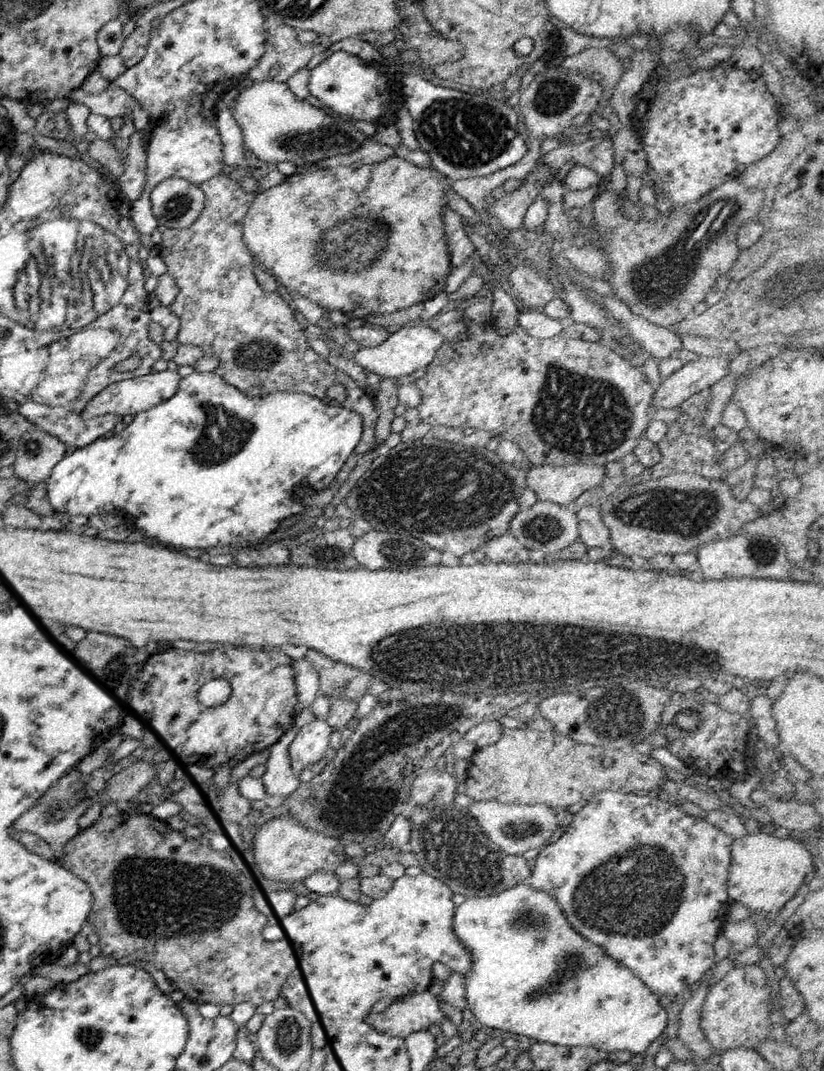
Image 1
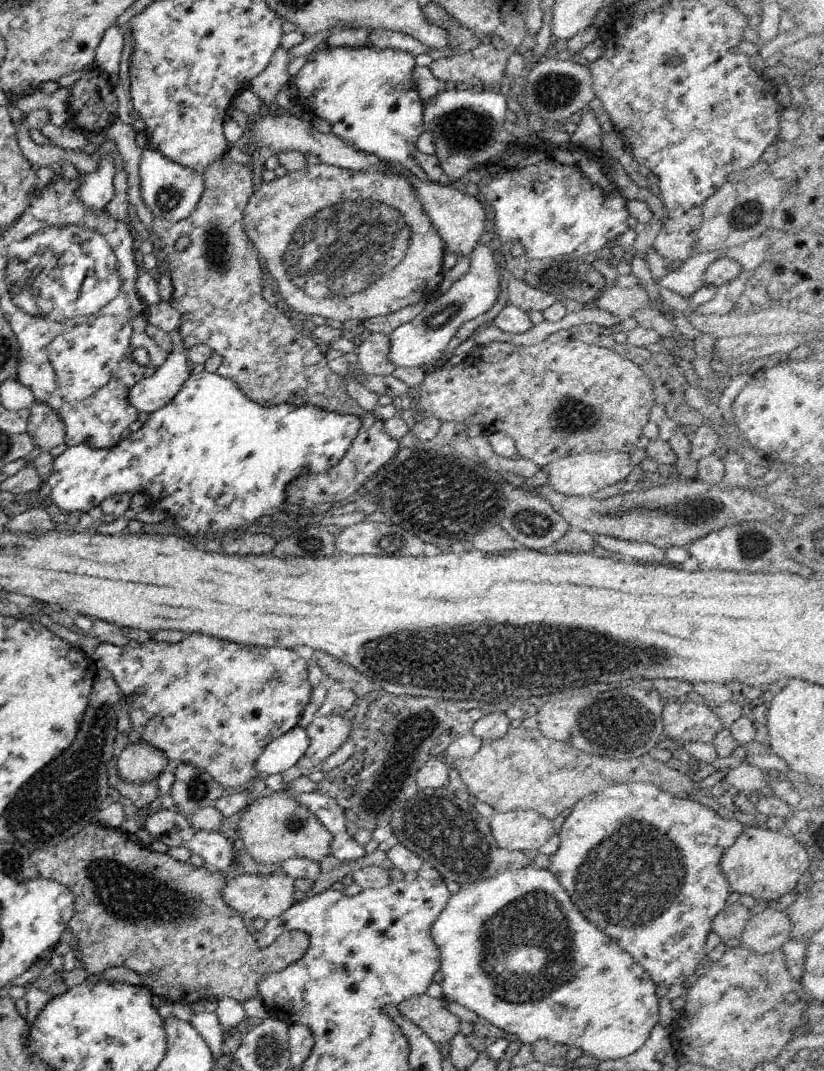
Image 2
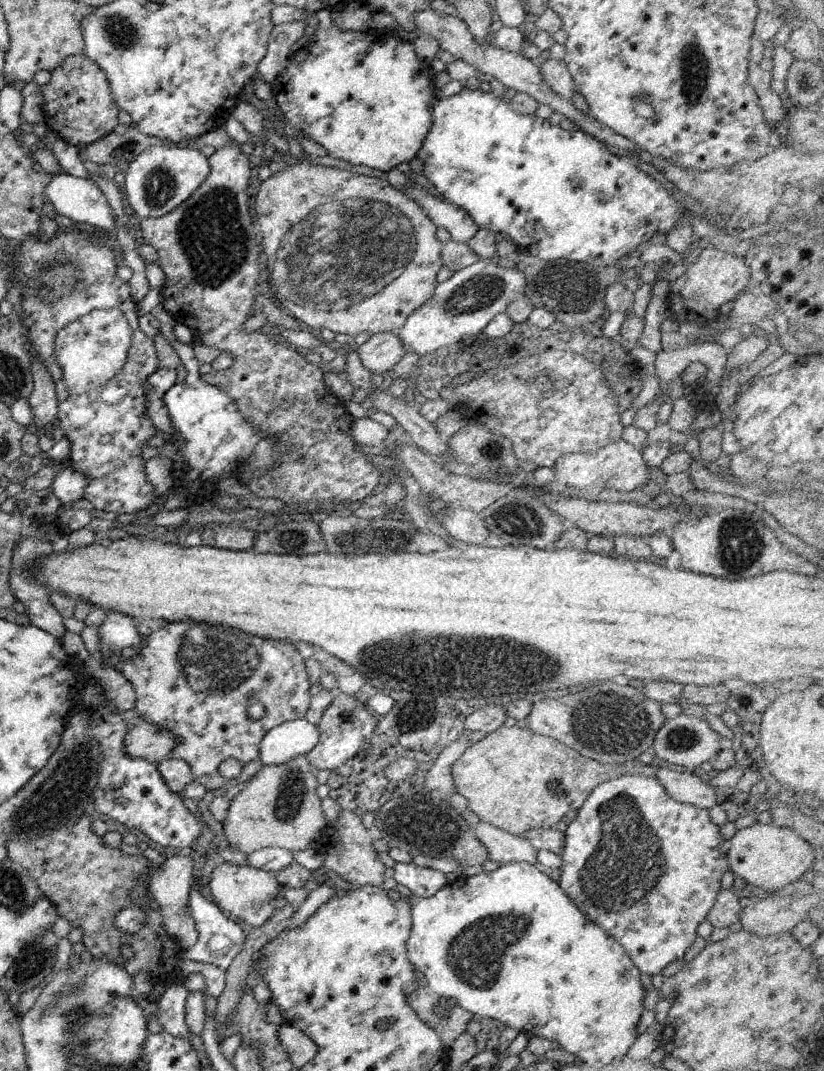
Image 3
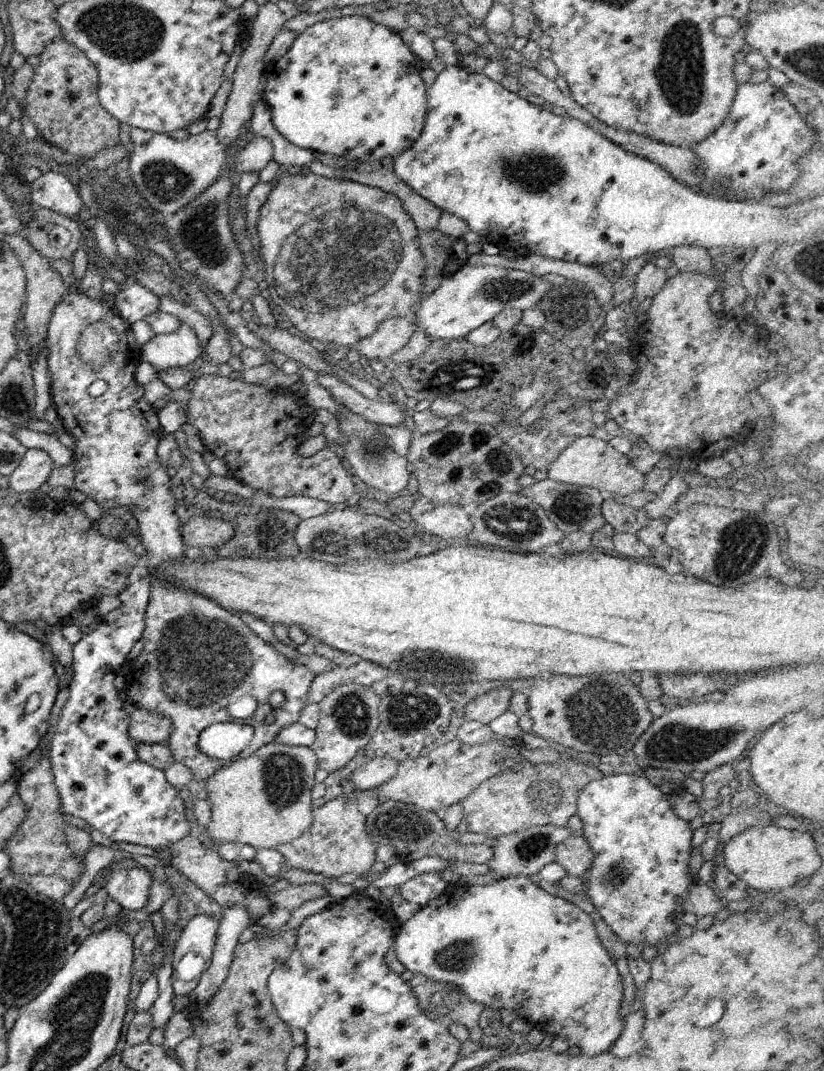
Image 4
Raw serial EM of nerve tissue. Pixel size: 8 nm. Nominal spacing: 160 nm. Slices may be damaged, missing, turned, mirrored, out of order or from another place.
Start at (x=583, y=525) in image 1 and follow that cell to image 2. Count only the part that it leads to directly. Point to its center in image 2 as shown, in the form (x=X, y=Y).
(x=646, y=553)

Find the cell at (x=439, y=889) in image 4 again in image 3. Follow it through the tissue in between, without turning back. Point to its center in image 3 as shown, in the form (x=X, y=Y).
(x=422, y=883)

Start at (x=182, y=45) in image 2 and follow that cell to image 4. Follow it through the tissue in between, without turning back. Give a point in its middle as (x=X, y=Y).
(x=160, y=57)

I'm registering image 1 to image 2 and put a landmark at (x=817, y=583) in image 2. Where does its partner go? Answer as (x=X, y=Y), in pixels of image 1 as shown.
(x=816, y=584)

